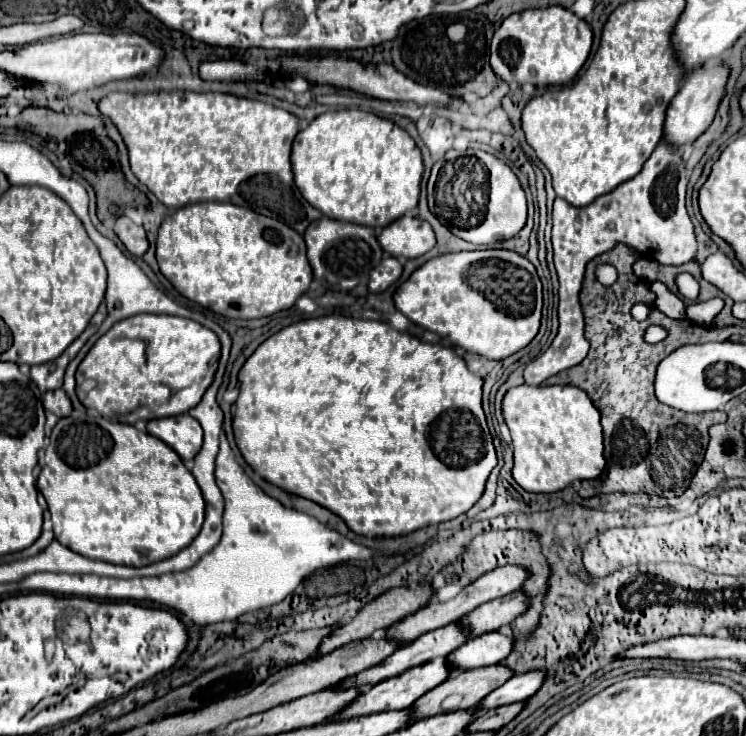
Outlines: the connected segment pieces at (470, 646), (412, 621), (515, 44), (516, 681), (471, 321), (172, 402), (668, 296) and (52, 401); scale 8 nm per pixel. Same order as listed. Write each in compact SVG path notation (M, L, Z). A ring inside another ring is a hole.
M496 629L492 633L472 637L472 641L466 641L460 649L452 651L446 659L452 667L460 671L474 667L488 667L508 657L508 653L512 653L512 645L514 645L514 637Z
M520 565L496 567L494 571L478 577L476 583L472 581L472 585L466 585L456 597L452 597L452 599L444 601L444 603L438 603L438 605L428 605L428 607L420 609L418 613L406 617L404 621L392 625L392 627L388 629L388 637L396 637L396 639L402 639L402 641L410 643L410 641L414 641L416 637L420 637L420 635L426 633L426 631L432 631L432 629L438 629L438 627L448 625L448 623L452 623L452 621L462 619L464 615L468 615L472 609L480 607L480 605L486 603L486 601L492 601L492 599L496 599L496 597L504 597L506 593L514 593L514 591L522 589L524 581L526 581L530 575L532 575L532 573L528 573L528 569L524 569L524 567L520 567ZM416 615L418 615L418 621L416 621Z
M550 5L546 9L526 9L508 15L496 29L490 43L490 65L498 77L506 81L518 81L520 85L566 85L586 63L592 41L592 27L562 5Z
M530 669L528 673L518 673L516 677L508 679L502 687L492 691L480 703L480 707L484 711L484 709L516 703L516 701L526 701L528 697L532 697L532 693L538 693L542 681L544 681L544 669Z
M484 249L484 251L460 251L430 259L416 269L408 281L404 281L394 293L394 305L412 323L450 339L452 345L462 347L470 353L478 353L486 359L502 361L512 353L524 349L538 333L542 319L542 283L534 265L506 249Z
M144 313L116 323L106 335L102 335L88 351L86 359L76 371L76 395L88 409L96 409L104 417L116 417L120 423L134 425L136 421L150 421L160 417L172 417L188 413L200 403L204 393L214 381L220 359L220 341L214 331L204 325L174 317L174 315Z
M652 283L652 291L656 293L656 309L660 309L664 315L670 315L672 319L686 319L686 305L682 299L666 289L662 283Z
M54 389L44 395L44 409L54 413L56 417L68 417L72 413L72 401L64 393L64 389Z

